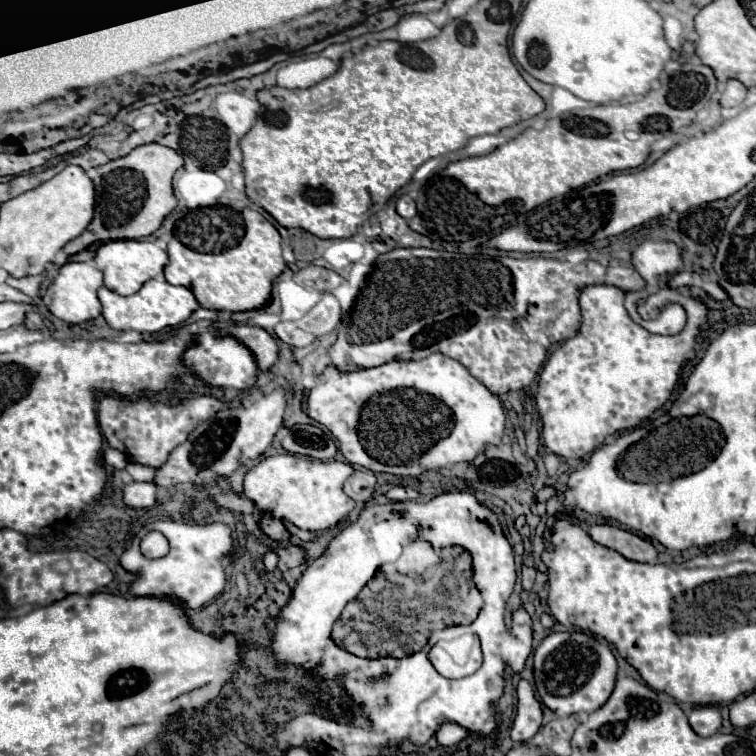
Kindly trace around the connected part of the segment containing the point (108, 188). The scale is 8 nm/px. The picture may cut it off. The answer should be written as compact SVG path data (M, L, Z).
M146 143L120 159L112 159L106 165L90 169L88 177L96 185L94 221L80 237L72 239L64 247L64 253L76 255L96 241L142 239L146 235L152 235L162 225L164 217L176 207L172 177L182 165L184 159L174 149L158 143Z

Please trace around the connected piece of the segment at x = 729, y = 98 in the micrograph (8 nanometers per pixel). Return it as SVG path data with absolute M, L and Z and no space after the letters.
M734 79L726 81L726 91L720 97L720 105L722 107L738 107L738 105L742 105L742 101L746 99L746 91L748 89L740 81L734 81Z

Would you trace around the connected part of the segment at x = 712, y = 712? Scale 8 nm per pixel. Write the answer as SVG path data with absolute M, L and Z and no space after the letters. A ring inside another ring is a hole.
M708 705L708 707L694 707L692 713L688 715L690 727L700 735L700 737L710 737L714 735L722 725L722 716L718 707Z

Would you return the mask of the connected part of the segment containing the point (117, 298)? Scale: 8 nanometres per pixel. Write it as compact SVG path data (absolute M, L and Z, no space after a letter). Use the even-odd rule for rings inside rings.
M150 279L142 285L138 293L128 297L122 297L106 287L100 287L98 299L102 303L102 315L110 327L118 331L138 331L138 333L158 333L166 327L176 327L184 323L192 315L192 311L200 307L190 289L170 285L166 279Z

